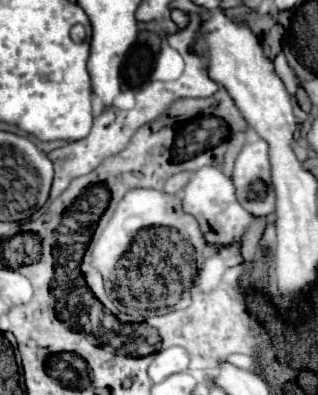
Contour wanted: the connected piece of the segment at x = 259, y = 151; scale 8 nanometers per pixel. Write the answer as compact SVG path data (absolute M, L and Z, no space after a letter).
M258 139L244 145L240 155L236 157L232 181L236 187L236 197L248 213L264 217L276 211L266 141Z

